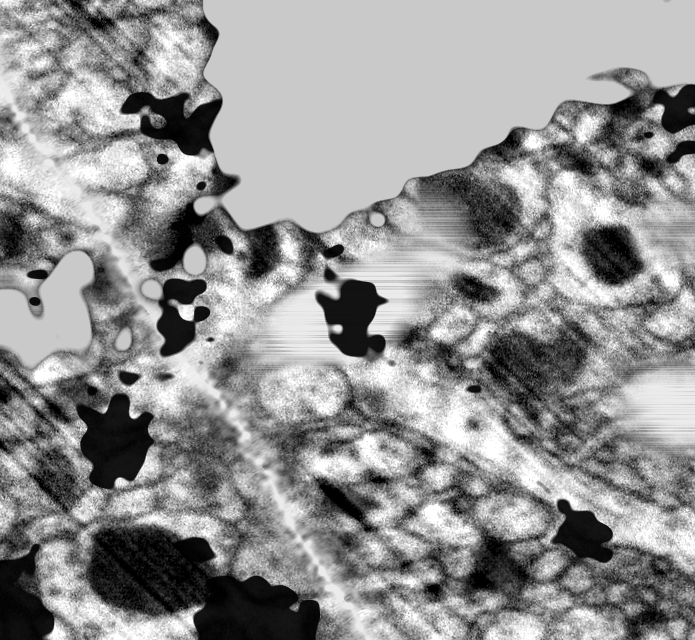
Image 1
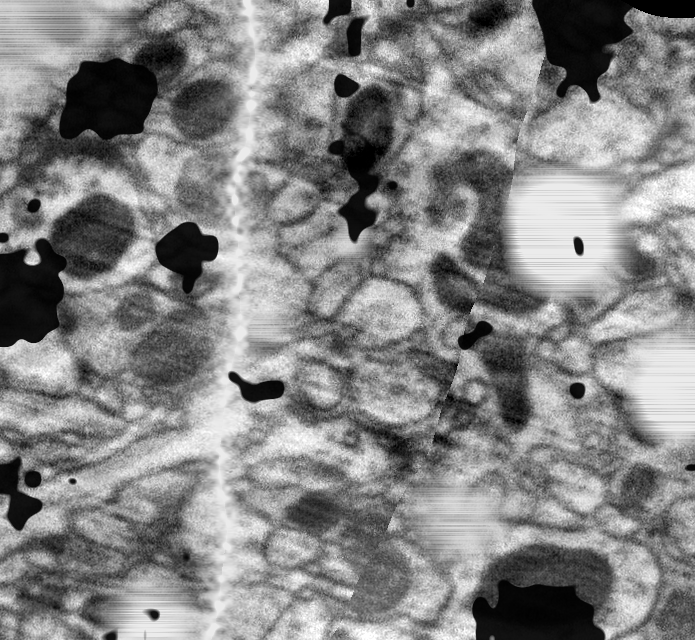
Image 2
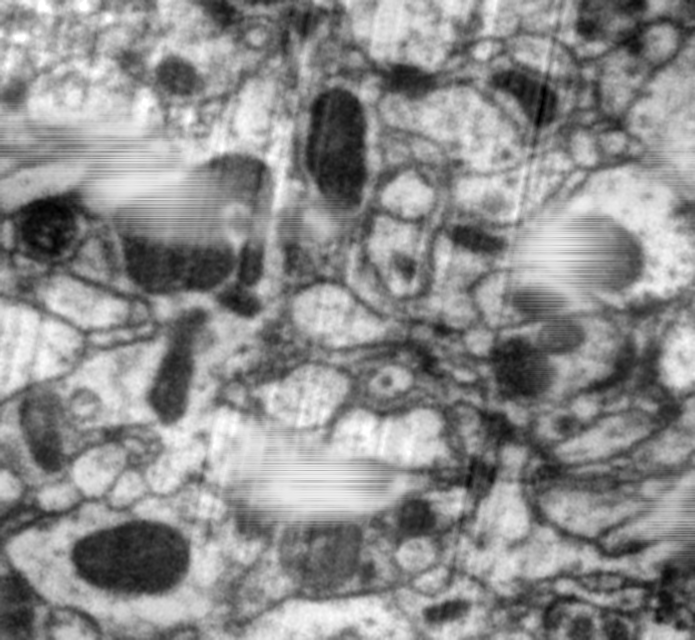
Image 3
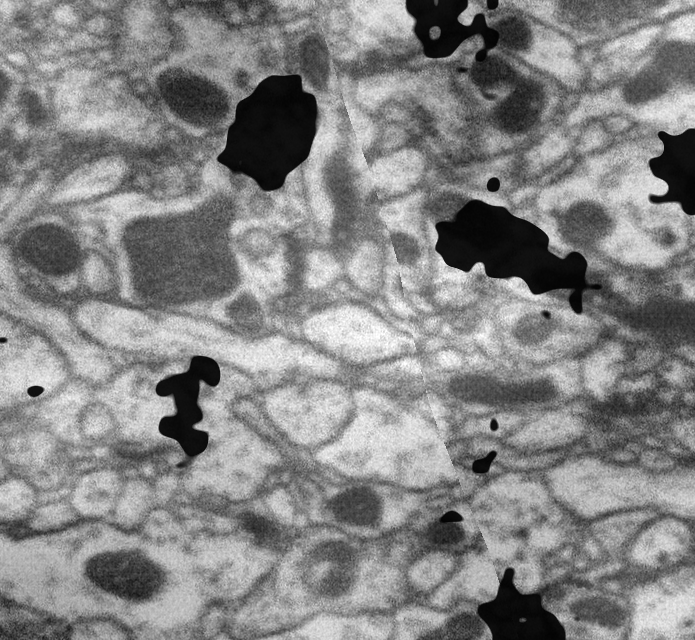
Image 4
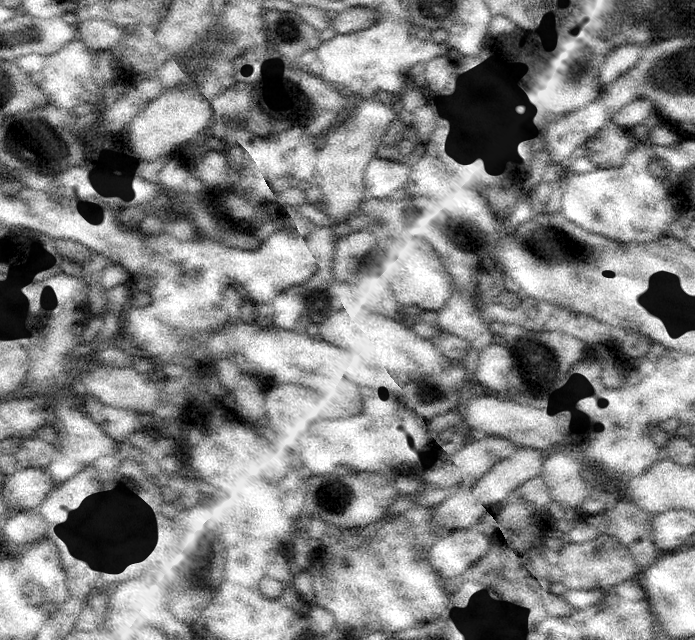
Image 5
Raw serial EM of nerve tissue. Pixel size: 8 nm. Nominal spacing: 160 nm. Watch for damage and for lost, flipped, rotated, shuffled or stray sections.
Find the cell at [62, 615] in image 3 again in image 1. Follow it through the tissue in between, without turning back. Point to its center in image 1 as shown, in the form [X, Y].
[59, 639]

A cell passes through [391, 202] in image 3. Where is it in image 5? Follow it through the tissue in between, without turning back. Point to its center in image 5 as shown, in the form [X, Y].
[384, 179]

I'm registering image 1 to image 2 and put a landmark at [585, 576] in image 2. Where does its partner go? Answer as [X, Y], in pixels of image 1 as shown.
[107, 560]

